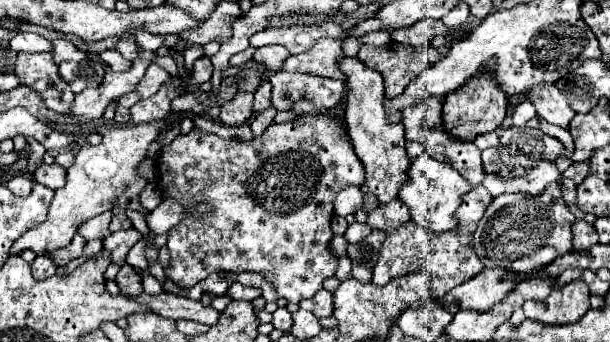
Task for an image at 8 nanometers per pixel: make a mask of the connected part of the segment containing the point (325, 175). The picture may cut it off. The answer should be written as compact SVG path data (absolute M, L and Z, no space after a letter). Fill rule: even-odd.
M306 114L300 116L296 122L286 122L286 124L272 124L268 126L262 136L250 140L250 142L240 142L240 140L230 140L230 138L220 138L214 134L204 134L198 128L192 128L186 136L176 136L172 144L162 146L162 152L158 156L158 188L162 192L162 198L172 198L176 200L180 206L186 206L186 200L208 200L212 210L202 216L202 218L194 218L194 216L186 216L180 220L178 226L174 226L172 230L168 230L168 250L170 250L170 264L164 268L164 274L168 278L172 278L178 286L182 288L192 288L196 286L196 282L204 280L208 274L212 274L214 270L228 270L228 272L256 272L262 274L270 284L276 286L278 296L286 298L288 302L300 302L302 298L312 298L320 288L324 278L334 276L336 270L336 256L332 256L332 230L330 230L330 220L332 220L332 202L336 198L336 194L348 186L360 186L364 182L364 168L360 168L358 156L352 150L352 144L346 136L346 128L332 116L326 114Z

